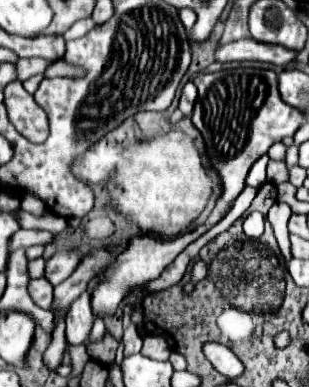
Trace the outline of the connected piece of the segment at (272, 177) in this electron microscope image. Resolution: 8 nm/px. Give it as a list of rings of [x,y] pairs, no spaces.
[[[268,162],[268,182],[274,182],[276,186],[282,182],[288,182],[288,168],[284,162]]]

